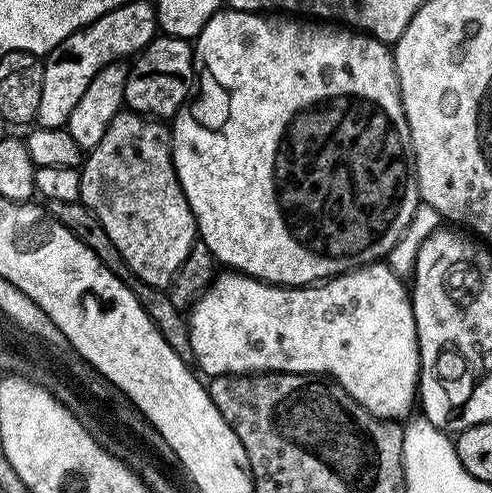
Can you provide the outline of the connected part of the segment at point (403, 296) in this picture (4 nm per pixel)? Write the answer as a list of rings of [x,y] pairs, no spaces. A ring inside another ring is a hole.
[[[387,261],[358,266],[319,284],[291,288],[274,286],[239,272],[220,273],[213,277],[211,286],[187,315],[191,357],[196,358],[201,375],[275,372],[327,376],[375,418],[404,420],[413,413],[420,388],[418,332],[409,287],[401,275],[389,268]]]

